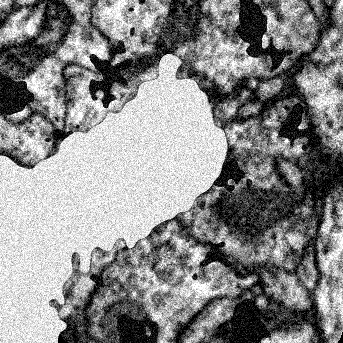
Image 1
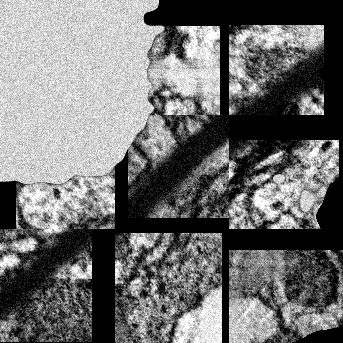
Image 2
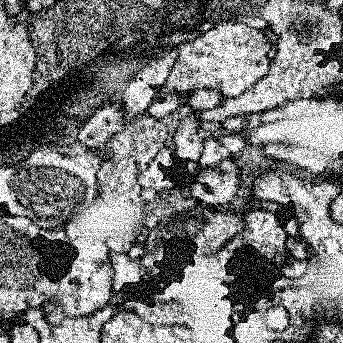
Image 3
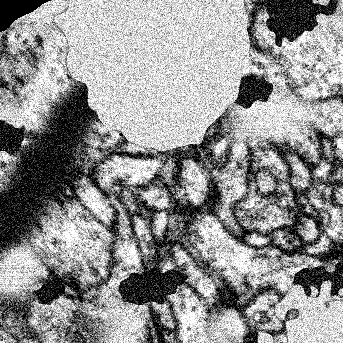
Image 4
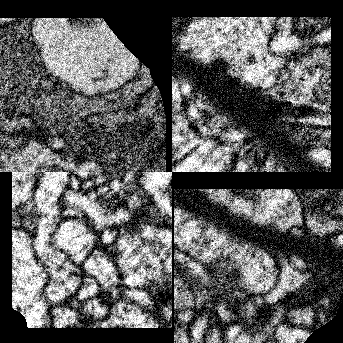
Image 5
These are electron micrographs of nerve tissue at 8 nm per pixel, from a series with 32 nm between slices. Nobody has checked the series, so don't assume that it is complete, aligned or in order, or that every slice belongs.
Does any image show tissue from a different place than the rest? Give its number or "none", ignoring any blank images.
1

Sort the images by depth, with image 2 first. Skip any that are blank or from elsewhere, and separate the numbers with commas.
2, 5, 3, 4

